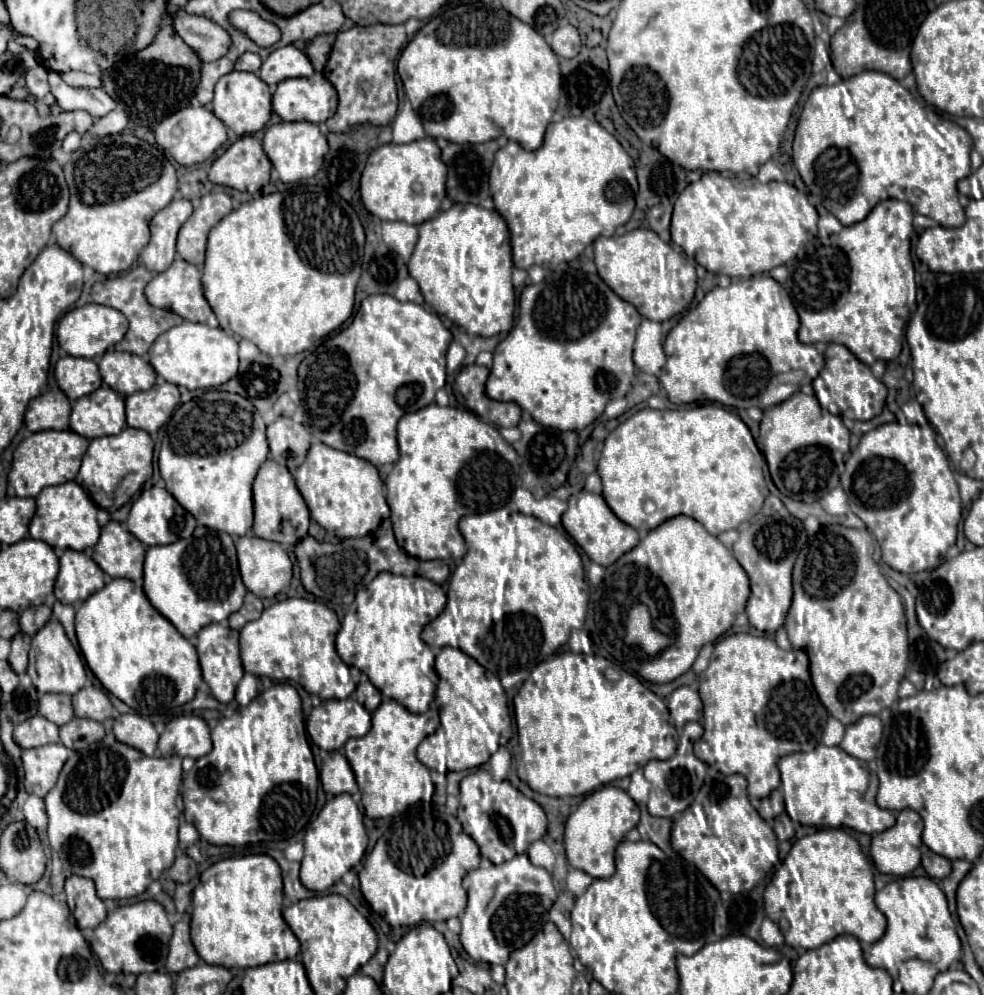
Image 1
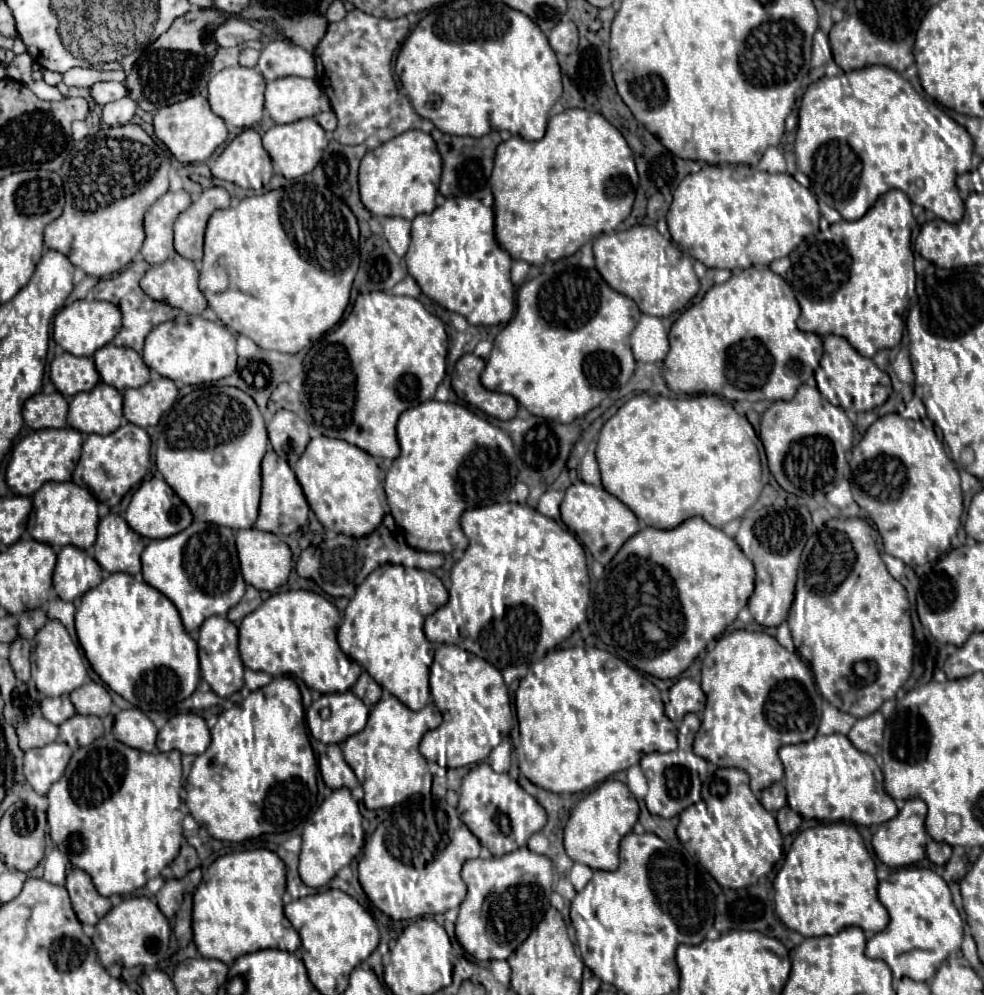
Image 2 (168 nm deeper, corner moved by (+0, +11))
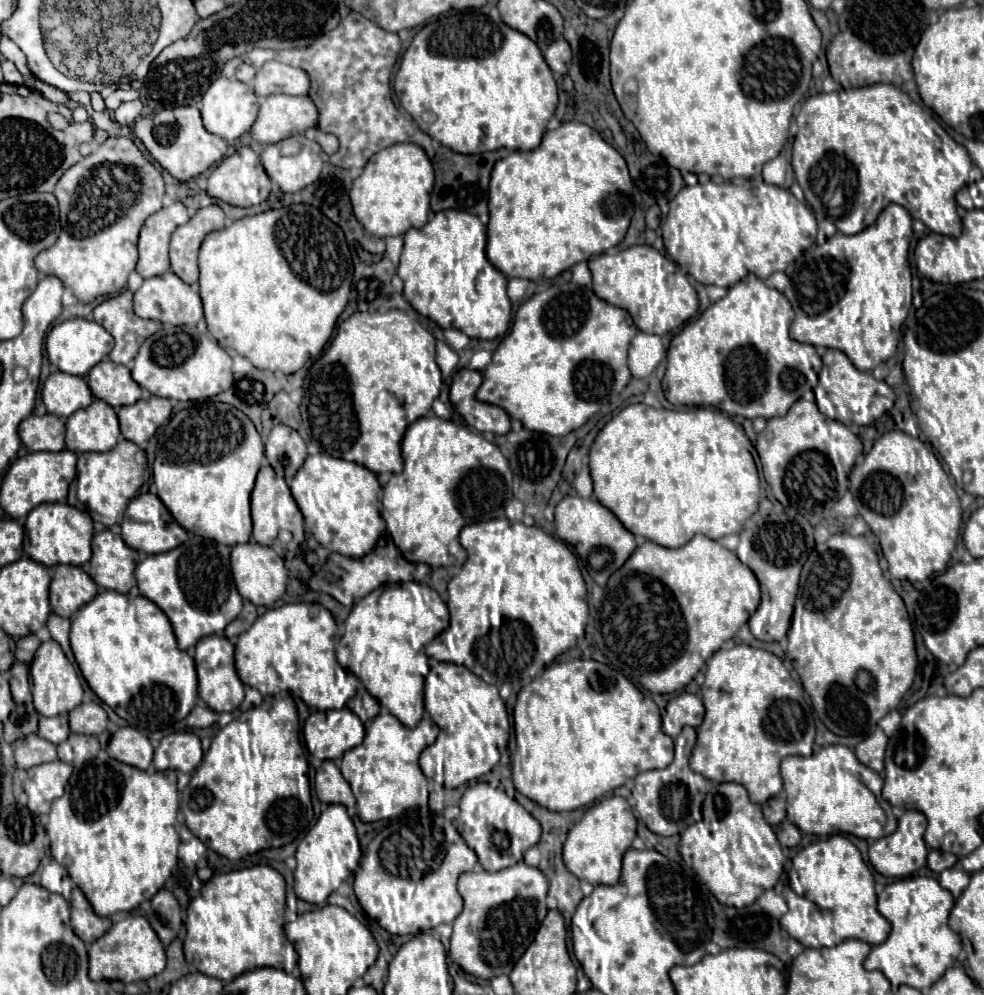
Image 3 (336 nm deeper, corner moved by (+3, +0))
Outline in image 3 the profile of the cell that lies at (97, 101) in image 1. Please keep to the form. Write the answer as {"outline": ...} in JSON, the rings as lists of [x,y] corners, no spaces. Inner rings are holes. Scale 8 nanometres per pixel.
{"outline":[[[128,88],[128,90],[114,90],[104,102],[106,102],[106,108],[112,112],[112,110],[116,110],[120,104],[124,104],[124,102],[128,102],[128,100],[136,100],[140,94],[138,94],[138,90],[132,90],[132,88]]]}

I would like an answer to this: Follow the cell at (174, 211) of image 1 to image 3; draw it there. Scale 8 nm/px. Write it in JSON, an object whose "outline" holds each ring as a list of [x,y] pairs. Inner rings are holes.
{"outline":[[[174,202],[166,208],[162,208],[160,212],[152,214],[142,230],[140,230],[140,240],[138,240],[138,264],[136,264],[136,272],[142,278],[152,278],[152,276],[160,276],[164,272],[170,270],[170,262],[168,262],[168,242],[172,232],[180,226],[188,222],[188,212],[184,208],[184,204]]]}

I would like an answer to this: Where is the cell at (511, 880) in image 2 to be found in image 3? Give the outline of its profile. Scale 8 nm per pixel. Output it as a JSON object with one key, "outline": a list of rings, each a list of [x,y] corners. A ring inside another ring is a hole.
{"outline":[[[522,860],[510,868],[498,872],[464,872],[458,880],[458,892],[464,898],[464,910],[454,920],[454,932],[450,938],[450,958],[468,974],[478,978],[496,978],[502,974],[510,974],[514,964],[520,960],[524,950],[532,944],[540,922],[544,920],[546,908],[546,892],[548,880],[538,868],[526,866]]]}

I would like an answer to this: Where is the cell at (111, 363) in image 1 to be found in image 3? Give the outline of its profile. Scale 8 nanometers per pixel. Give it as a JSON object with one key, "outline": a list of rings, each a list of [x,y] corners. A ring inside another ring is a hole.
{"outline":[[[102,360],[88,372],[88,386],[98,400],[108,402],[112,408],[134,404],[142,396],[142,388],[132,380],[128,366]]]}

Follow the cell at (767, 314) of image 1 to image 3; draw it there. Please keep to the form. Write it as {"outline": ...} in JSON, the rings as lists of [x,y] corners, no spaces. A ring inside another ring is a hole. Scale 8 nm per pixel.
{"outline":[[[748,274],[738,284],[728,288],[728,294],[714,302],[700,314],[698,320],[688,322],[680,334],[676,334],[668,348],[668,366],[662,380],[662,390],[668,402],[674,406],[712,406],[730,416],[744,418],[774,418],[784,416],[790,406],[802,398],[806,390],[818,383],[822,359],[810,344],[800,344],[790,338],[788,330],[794,320],[794,310],[786,296],[774,288],[768,288],[760,278]]]}

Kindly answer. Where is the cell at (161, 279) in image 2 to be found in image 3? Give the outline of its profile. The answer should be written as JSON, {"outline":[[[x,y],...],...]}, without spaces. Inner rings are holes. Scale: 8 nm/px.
{"outline":[[[164,272],[144,280],[138,292],[134,292],[134,312],[144,320],[158,320],[162,324],[196,324],[202,318],[202,302],[198,292],[184,284],[174,272]]]}

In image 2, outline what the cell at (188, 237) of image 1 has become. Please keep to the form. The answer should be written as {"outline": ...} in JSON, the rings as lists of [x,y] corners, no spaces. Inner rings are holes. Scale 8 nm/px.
{"outline":[[[211,187],[175,221],[175,251],[197,265],[203,257],[203,235],[207,219],[215,209],[229,207],[229,193],[223,187]]]}

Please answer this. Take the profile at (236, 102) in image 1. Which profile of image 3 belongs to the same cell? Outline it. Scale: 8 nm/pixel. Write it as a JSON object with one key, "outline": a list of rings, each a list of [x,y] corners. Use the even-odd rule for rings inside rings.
{"outline":[[[216,78],[210,88],[206,90],[204,98],[202,98],[202,122],[204,128],[228,142],[238,140],[242,134],[246,134],[258,114],[258,98],[254,94],[254,90],[250,86],[246,86],[244,82],[236,80],[236,78]]]}

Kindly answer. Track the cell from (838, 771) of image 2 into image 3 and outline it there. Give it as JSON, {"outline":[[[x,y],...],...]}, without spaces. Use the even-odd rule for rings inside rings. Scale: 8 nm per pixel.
{"outline":[[[826,746],[812,756],[788,756],[782,760],[783,789],[788,800],[788,820],[806,834],[852,834],[878,840],[893,833],[897,818],[881,796],[882,776],[864,766],[848,746]]]}

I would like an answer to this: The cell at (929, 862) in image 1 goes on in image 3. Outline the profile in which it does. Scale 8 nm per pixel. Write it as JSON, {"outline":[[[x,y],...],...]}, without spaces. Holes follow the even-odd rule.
{"outline":[[[930,850],[928,854],[928,868],[936,874],[952,868],[958,862],[958,858],[952,852],[940,852],[940,850]]]}

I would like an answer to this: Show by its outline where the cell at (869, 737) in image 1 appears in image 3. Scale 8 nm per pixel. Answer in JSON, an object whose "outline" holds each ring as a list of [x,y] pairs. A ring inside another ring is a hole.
{"outline":[[[876,728],[866,740],[862,740],[854,754],[858,756],[858,760],[862,764],[866,764],[868,768],[872,768],[874,772],[882,772],[884,770],[884,752],[886,752],[886,744],[888,744],[888,736],[884,734],[882,728]]]}

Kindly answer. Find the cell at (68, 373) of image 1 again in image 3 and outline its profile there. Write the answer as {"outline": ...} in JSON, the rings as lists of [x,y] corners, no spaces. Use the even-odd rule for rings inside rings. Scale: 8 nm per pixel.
{"outline":[[[54,372],[42,386],[42,402],[46,404],[48,414],[66,420],[72,412],[86,408],[92,402],[92,392],[84,378]]]}

